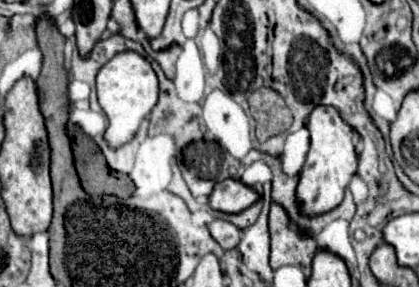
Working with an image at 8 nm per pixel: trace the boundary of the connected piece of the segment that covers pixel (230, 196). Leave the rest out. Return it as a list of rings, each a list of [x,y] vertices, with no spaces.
[[[226,179],[218,183],[210,195],[210,207],[222,213],[240,213],[258,201],[258,193],[246,187],[242,181]]]

